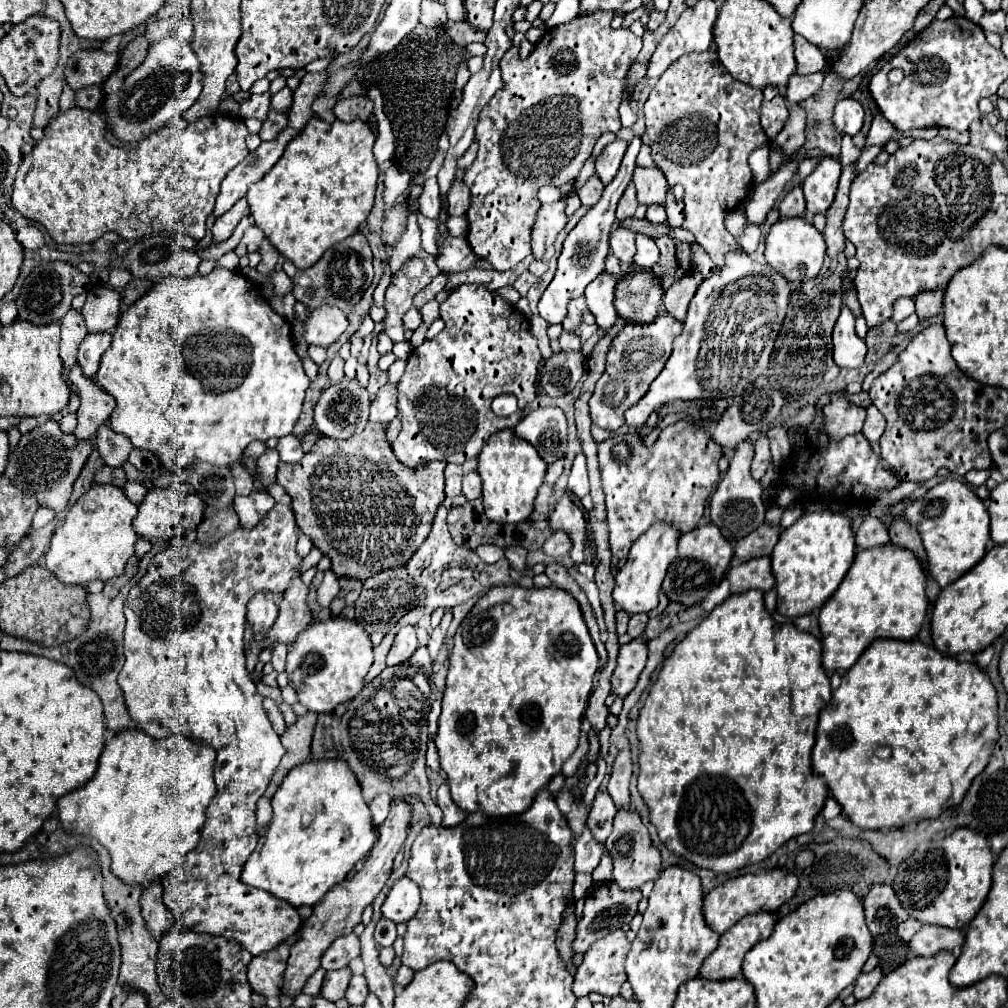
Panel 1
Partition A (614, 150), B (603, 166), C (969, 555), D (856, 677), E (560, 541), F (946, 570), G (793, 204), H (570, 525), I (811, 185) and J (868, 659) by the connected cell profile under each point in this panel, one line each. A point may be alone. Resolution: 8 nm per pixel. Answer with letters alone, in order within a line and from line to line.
A B
C F
D J
E
G
H
I

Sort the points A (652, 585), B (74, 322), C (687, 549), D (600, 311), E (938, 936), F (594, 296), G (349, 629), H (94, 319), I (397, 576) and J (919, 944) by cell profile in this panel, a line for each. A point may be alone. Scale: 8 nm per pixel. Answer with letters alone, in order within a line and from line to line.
A
B
C
D F
E J
G
H
I

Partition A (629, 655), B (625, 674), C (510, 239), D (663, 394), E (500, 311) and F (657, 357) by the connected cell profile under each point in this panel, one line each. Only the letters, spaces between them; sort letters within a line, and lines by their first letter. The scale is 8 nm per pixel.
A B
C
D
E
F

